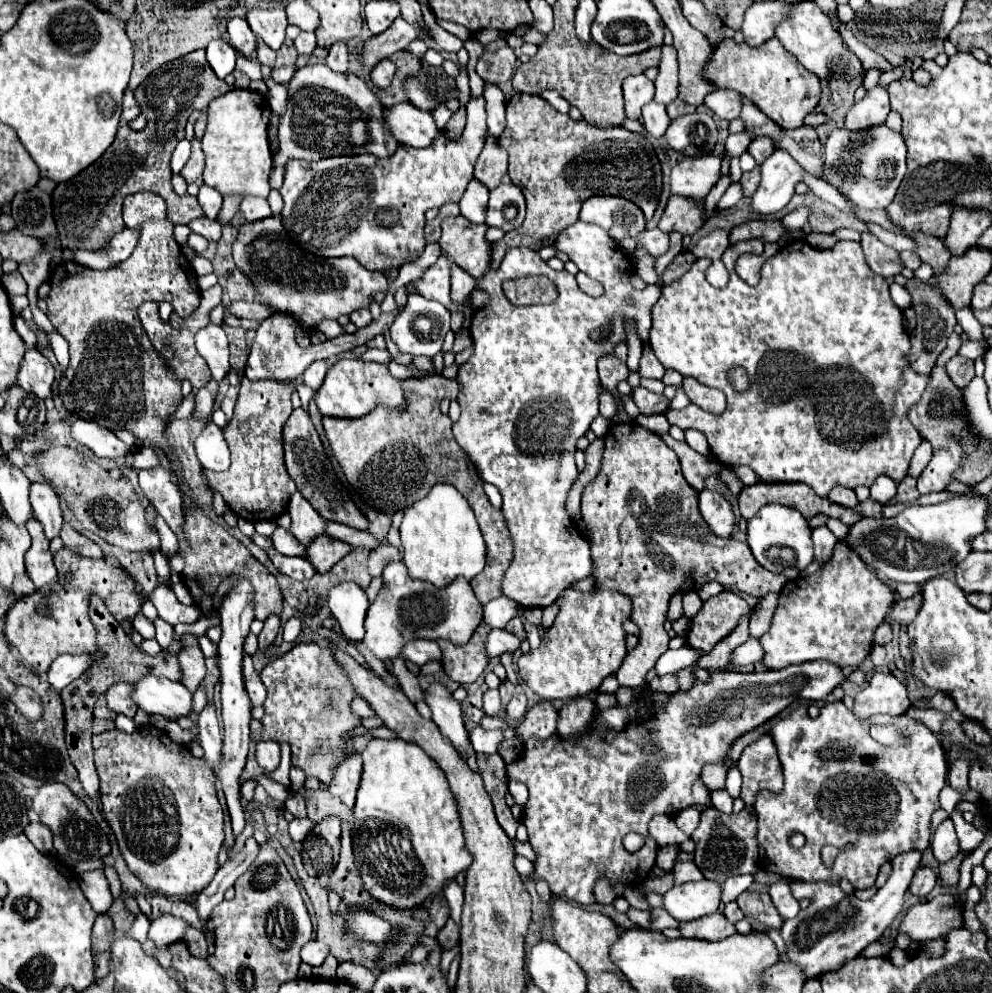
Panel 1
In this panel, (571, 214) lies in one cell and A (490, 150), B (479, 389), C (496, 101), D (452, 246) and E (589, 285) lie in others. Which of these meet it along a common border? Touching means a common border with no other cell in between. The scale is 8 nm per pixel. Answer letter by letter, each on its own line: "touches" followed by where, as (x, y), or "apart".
A: touches (508, 153)
B: touches (514, 247)
C: touches (505, 119)
D: touches (491, 256)
E: apart

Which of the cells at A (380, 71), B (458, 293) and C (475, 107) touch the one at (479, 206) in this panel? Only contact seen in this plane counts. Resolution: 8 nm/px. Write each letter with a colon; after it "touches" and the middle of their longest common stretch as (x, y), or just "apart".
A: apart
B: apart
C: touches (464, 190)

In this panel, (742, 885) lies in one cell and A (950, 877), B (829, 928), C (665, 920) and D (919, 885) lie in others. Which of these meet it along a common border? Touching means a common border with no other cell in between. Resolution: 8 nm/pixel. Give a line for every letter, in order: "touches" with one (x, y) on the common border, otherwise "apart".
A: apart
B: apart
C: apart
D: apart

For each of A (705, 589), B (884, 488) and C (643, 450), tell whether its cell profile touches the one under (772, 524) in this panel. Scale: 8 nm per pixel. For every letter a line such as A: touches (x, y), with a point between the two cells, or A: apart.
A: apart
B: apart
C: touches (763, 566)

